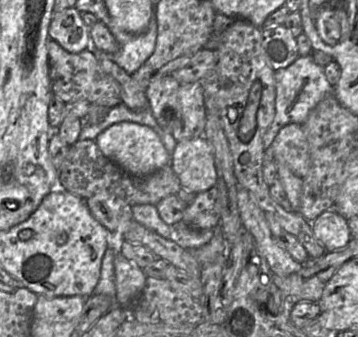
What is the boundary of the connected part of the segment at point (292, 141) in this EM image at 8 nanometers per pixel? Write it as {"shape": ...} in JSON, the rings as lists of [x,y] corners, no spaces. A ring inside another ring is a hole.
{"shape":[[[290,123],[275,136],[271,148],[274,161],[283,162],[296,176],[303,178],[311,166],[310,149],[302,126]]]}

